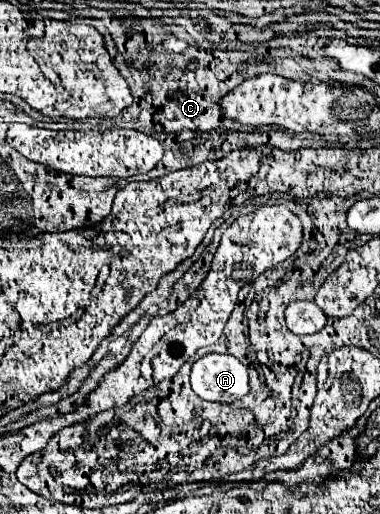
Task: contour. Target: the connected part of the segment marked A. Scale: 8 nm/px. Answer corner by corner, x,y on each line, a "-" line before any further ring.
206,354
192,364
192,390
210,402
230,404
250,392
246,366
228,354

